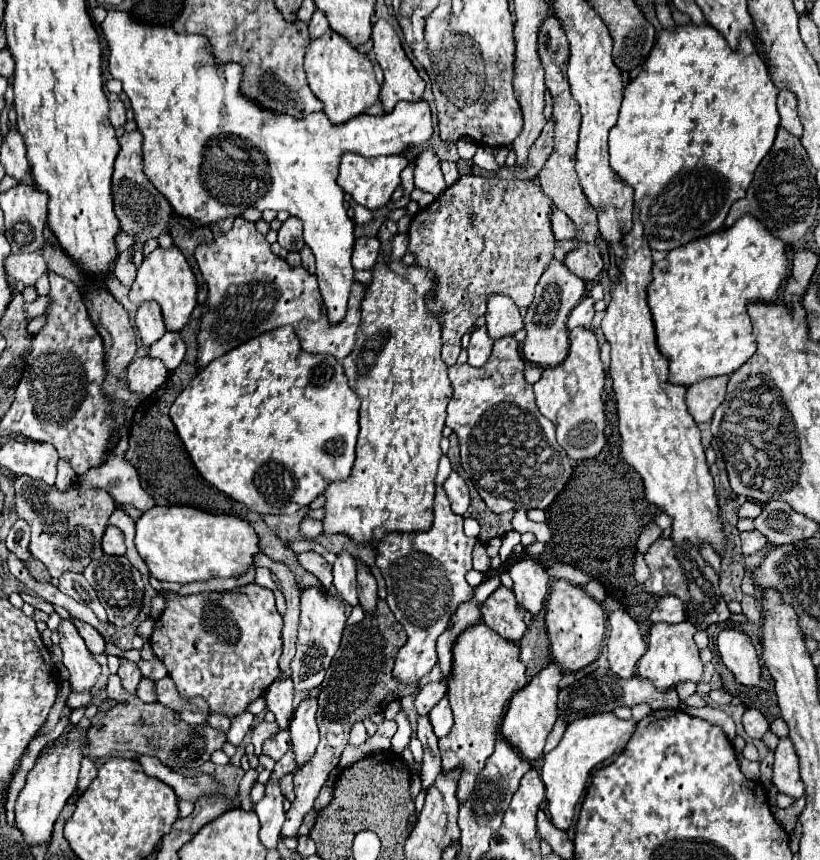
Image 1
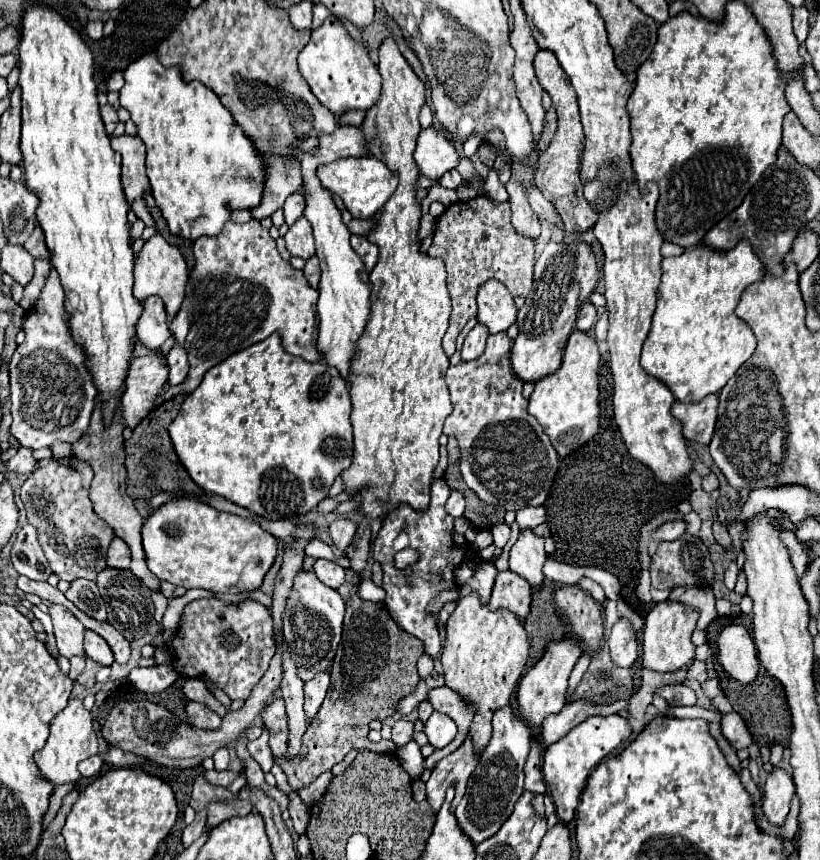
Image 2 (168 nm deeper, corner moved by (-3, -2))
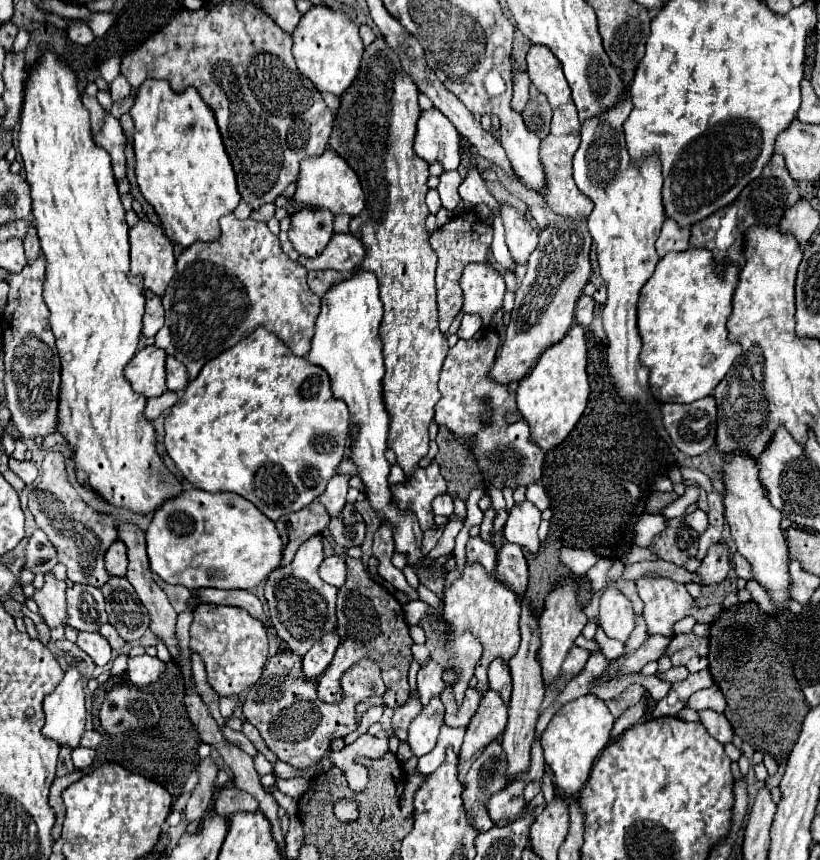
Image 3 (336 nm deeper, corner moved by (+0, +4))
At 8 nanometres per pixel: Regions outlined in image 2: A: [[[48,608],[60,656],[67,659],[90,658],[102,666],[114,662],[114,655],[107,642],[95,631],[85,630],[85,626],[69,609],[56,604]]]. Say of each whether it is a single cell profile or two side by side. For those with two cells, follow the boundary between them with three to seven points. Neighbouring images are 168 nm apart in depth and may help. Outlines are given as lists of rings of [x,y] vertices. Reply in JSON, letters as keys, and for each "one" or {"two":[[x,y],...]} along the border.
{"A":{"two":[[86,630],[83,633],[83,649],[86,657]]}}

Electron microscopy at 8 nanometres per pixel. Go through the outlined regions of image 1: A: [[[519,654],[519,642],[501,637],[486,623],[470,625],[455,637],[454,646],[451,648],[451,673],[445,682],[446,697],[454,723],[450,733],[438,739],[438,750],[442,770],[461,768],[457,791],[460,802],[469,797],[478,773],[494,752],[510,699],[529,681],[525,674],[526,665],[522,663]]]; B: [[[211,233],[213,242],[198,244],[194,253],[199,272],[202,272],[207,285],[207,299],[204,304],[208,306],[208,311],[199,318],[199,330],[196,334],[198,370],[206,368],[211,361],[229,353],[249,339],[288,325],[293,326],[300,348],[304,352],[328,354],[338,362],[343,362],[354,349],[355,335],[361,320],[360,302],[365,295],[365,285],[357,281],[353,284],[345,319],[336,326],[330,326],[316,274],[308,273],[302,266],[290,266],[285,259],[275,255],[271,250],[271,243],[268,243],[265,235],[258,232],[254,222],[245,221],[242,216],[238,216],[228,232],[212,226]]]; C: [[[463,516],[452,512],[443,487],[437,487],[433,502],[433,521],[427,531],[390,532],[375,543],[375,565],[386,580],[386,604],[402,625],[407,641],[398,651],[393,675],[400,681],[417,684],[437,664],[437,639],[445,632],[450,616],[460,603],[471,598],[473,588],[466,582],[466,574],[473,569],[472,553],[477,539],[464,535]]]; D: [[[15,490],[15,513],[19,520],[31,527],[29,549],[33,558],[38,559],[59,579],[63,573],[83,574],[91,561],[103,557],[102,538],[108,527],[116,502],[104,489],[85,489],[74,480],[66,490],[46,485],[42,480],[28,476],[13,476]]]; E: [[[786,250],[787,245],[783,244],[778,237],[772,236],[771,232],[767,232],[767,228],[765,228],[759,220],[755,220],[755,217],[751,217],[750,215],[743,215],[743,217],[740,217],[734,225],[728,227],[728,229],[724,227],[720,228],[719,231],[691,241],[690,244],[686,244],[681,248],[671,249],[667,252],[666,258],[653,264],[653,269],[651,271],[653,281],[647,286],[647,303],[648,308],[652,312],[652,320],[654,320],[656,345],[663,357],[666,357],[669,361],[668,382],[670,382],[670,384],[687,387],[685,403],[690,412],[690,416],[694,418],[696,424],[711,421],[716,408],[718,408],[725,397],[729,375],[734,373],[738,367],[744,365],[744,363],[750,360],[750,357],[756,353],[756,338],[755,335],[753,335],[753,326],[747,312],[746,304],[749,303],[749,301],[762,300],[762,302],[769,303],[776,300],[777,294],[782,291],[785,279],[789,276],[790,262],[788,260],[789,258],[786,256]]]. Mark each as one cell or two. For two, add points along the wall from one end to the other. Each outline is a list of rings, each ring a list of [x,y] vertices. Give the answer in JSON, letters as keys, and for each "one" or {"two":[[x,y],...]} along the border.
{"A":"one","B":"one","C":"one","D":"one","E":{"two":[[728,376],[709,377],[694,382],[687,387]]}}

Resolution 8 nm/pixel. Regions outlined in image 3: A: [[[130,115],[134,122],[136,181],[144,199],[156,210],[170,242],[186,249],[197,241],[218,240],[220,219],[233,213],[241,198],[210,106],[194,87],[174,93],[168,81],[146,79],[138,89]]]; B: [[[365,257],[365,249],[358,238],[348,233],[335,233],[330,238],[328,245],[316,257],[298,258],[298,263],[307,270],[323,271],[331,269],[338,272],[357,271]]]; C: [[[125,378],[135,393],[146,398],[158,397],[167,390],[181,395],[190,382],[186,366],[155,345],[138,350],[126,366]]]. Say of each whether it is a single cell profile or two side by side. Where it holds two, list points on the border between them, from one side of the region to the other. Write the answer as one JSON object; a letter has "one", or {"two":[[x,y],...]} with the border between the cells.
{"A":"one","B":"one","C":{"two":[[167,356],[164,364],[166,374],[165,386],[167,389]]}}

